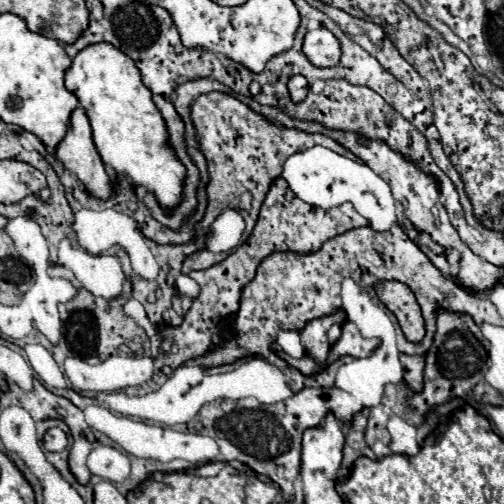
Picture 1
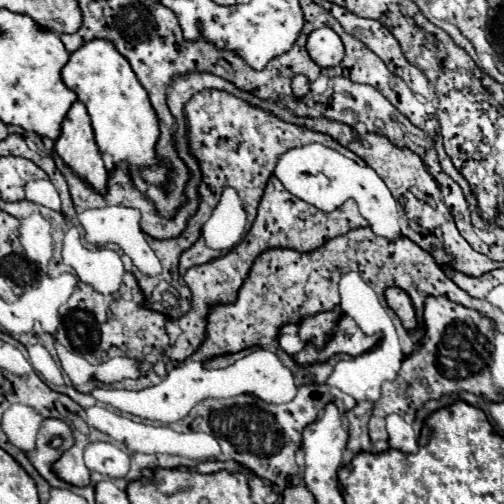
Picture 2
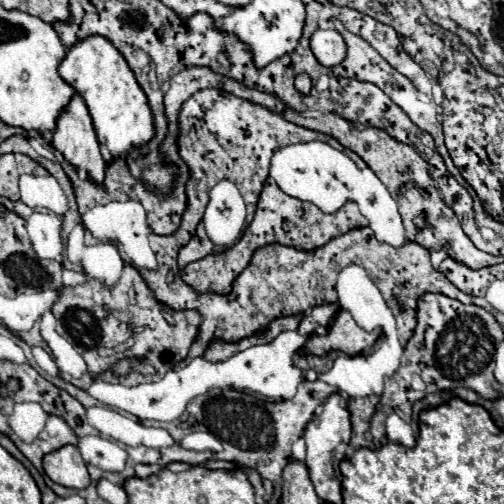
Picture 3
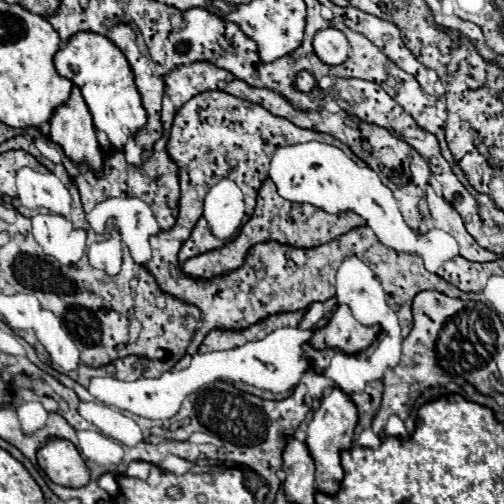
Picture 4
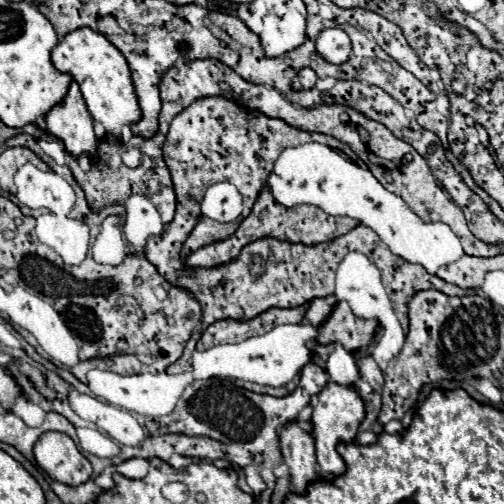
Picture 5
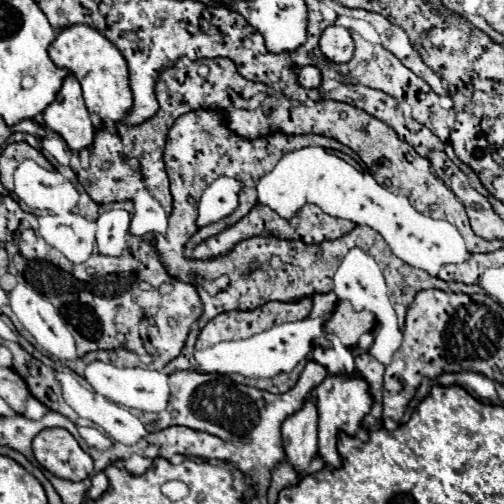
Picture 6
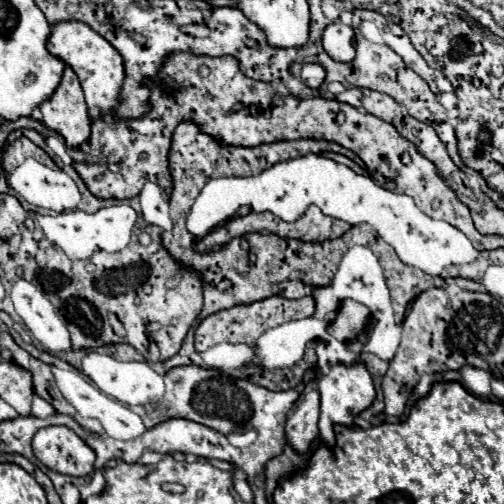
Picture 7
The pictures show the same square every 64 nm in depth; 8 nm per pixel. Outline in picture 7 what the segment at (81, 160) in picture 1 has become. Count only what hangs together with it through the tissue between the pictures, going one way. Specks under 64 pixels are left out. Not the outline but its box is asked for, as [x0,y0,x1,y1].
[40,68,92,148]

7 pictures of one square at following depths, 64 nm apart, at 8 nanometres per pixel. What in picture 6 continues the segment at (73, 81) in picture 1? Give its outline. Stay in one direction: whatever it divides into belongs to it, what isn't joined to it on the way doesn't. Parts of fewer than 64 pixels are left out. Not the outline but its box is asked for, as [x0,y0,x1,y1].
[48,24,132,124]

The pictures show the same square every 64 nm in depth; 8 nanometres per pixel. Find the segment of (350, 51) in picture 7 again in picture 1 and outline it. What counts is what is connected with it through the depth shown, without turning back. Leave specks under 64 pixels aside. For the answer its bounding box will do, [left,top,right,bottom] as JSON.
[302,28,340,68]

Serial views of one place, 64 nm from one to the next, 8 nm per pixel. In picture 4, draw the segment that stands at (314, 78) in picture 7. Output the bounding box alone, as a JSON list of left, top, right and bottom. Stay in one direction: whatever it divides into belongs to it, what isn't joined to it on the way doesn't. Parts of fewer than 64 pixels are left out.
[296,72,316,92]

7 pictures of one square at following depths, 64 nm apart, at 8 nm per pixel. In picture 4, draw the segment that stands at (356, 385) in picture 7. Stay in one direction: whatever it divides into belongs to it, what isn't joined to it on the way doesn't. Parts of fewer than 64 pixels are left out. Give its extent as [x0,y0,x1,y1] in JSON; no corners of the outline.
[306,388,358,496]

